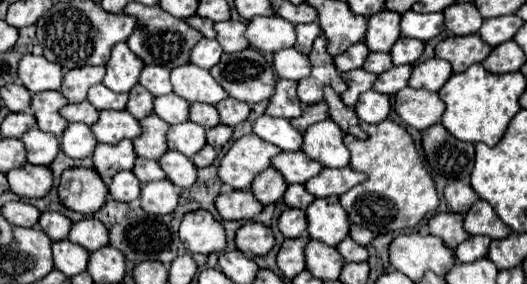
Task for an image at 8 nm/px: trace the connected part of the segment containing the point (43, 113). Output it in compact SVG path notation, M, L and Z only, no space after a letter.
M38 92L38 94L34 94L32 108L34 108L38 128L42 132L50 132L56 138L60 138L64 128L68 126L68 120L64 120L60 116L60 108L66 104L68 104L68 100L64 100L64 96L60 92Z

